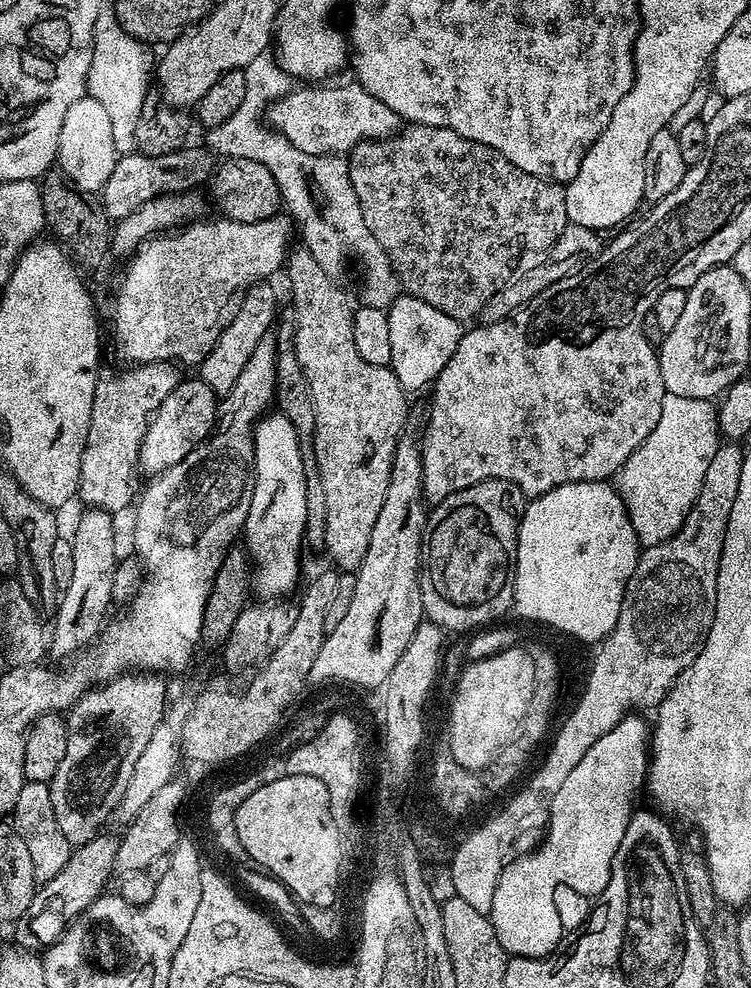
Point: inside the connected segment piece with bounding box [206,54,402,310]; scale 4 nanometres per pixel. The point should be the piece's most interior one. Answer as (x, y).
(316, 190)

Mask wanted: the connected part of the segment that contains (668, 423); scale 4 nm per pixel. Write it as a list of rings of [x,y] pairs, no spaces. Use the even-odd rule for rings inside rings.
[[[665,394],[658,426],[650,430],[650,438],[646,438],[646,442],[642,442],[642,446],[638,446],[638,450],[634,450],[630,458],[626,458],[614,477],[614,487],[620,493],[634,526],[634,534],[638,534],[641,545],[666,542],[686,522],[686,514],[690,514],[698,498],[698,490],[702,490],[702,478],[706,478],[706,470],[721,443],[720,417],[717,405],[712,400],[682,398],[682,394]]]

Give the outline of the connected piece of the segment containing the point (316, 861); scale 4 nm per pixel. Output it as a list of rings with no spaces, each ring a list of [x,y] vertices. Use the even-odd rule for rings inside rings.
[[[294,776],[266,782],[236,811],[236,833],[249,861],[276,877],[301,905],[333,907],[340,888],[340,831],[334,826],[326,786],[318,778]]]

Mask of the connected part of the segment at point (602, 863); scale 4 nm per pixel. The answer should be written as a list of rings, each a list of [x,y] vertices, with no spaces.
[[[640,714],[625,716],[622,722],[618,722],[618,726],[614,726],[614,730],[602,734],[602,738],[598,738],[598,742],[594,742],[594,746],[586,750],[582,762],[578,762],[578,766],[570,770],[570,775],[566,782],[562,782],[558,794],[551,798],[547,809],[548,837],[545,838],[544,845],[533,856],[524,856],[516,861],[513,859],[500,875],[490,919],[508,954],[550,956],[561,947],[564,924],[560,921],[560,908],[556,905],[556,887],[559,884],[573,888],[580,896],[592,896],[591,898],[599,897],[600,892],[606,890],[614,854],[622,842],[622,834],[626,834],[626,826],[634,811],[632,803],[636,800],[636,791],[645,787],[648,775],[650,724],[642,717]]]

